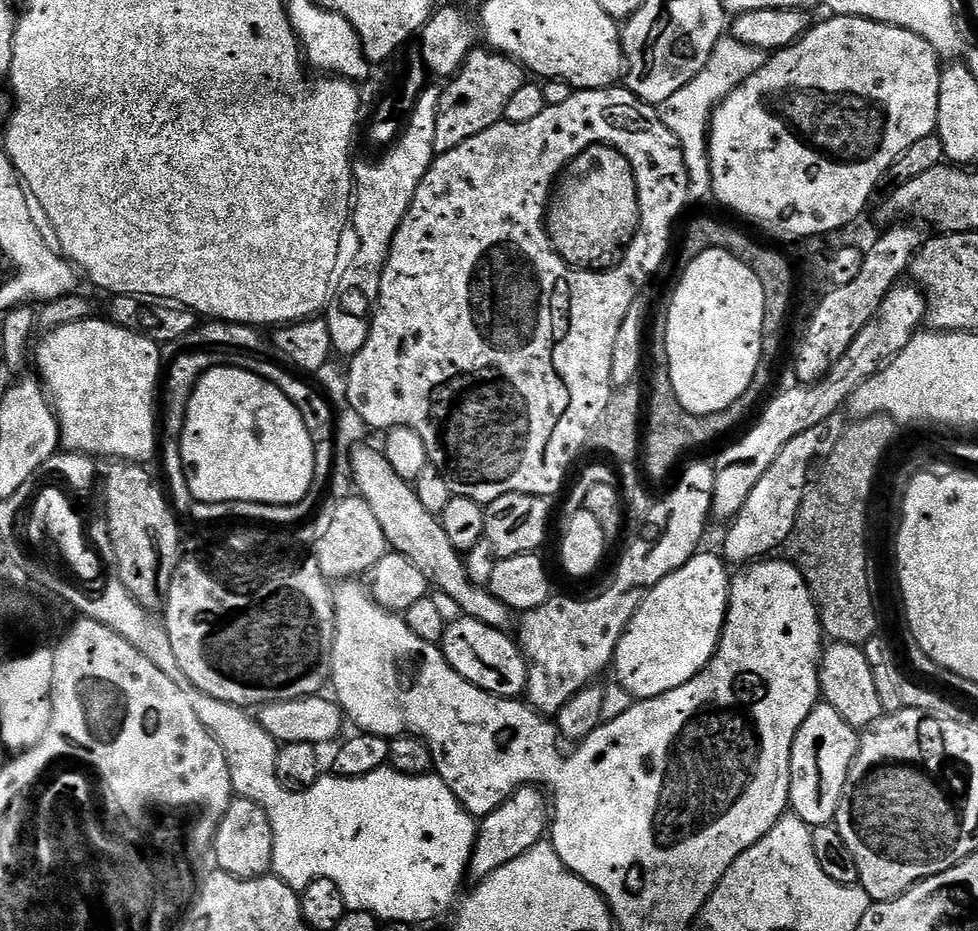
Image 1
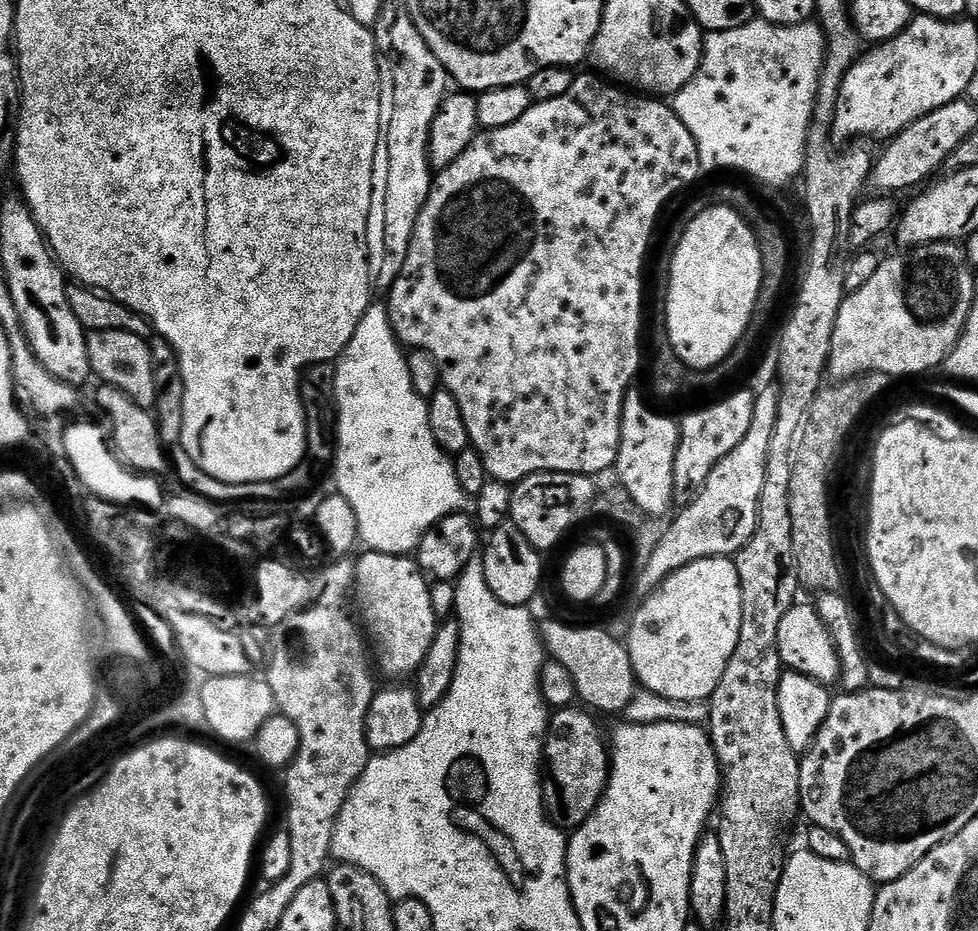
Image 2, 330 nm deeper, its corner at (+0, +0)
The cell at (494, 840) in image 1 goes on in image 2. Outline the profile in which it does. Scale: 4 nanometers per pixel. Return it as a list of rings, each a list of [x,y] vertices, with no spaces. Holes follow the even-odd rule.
[[[580,706],[553,711],[548,722],[548,734],[544,737],[544,810],[549,820],[559,822],[568,830],[575,830],[588,821],[588,816],[604,797],[604,788],[608,784],[610,748],[606,743],[606,732],[600,729],[595,718],[591,711]]]

